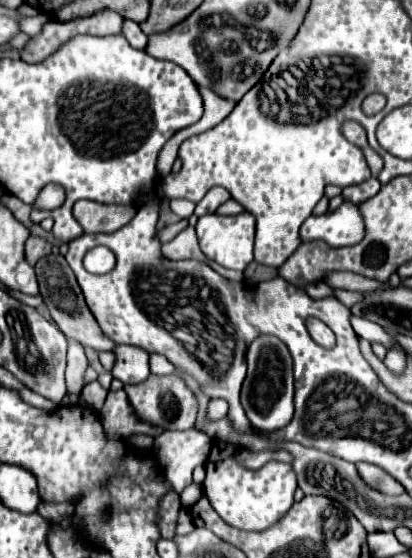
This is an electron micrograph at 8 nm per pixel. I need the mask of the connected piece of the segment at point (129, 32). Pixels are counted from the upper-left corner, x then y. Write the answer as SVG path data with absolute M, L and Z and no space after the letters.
M125 20L121 32L123 32L123 36L127 38L127 42L129 42L133 48L143 50L143 48L147 46L147 36L141 32L141 28L139 28L137 22L133 22L133 20Z

